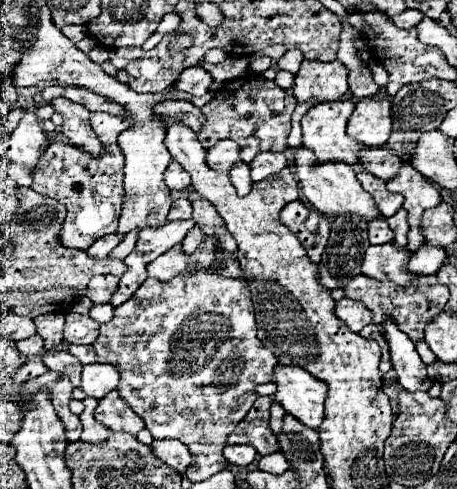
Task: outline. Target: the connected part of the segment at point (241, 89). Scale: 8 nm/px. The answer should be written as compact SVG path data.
M246 72L244 76L222 86L216 96L202 106L206 122L198 132L198 140L204 148L210 148L218 140L230 138L240 146L242 160L248 164L256 154L264 150L284 152L286 138L290 134L290 116L296 108L296 98L278 88L276 82L266 80L262 74Z

